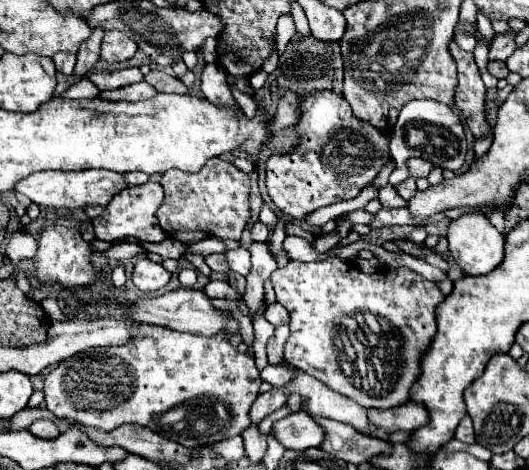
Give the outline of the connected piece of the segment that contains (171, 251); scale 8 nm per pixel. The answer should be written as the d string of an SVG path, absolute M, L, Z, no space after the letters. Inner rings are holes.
M167 238L165 242L159 243L143 241L138 241L138 243L149 253L159 254L163 258L175 258L175 260L179 260L185 254L185 248L187 248L183 242L179 242L175 238Z

